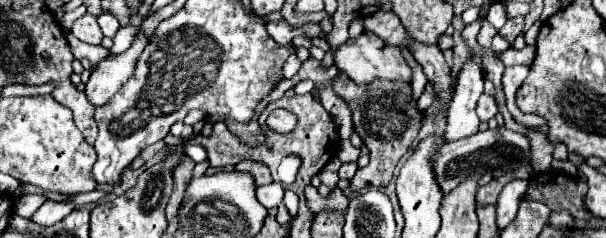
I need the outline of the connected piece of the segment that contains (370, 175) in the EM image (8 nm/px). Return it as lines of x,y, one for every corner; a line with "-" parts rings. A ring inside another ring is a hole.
340,73
334,79
332,87
348,103
352,111
354,129
370,151
370,163
364,169
356,171
354,179
350,181
352,193
360,193
366,187
378,187
378,189
386,187
394,175
398,161
402,159
402,155
408,151
414,137
418,135
424,119
424,115
416,109
416,101
412,99
410,83
376,81
368,85
356,85

